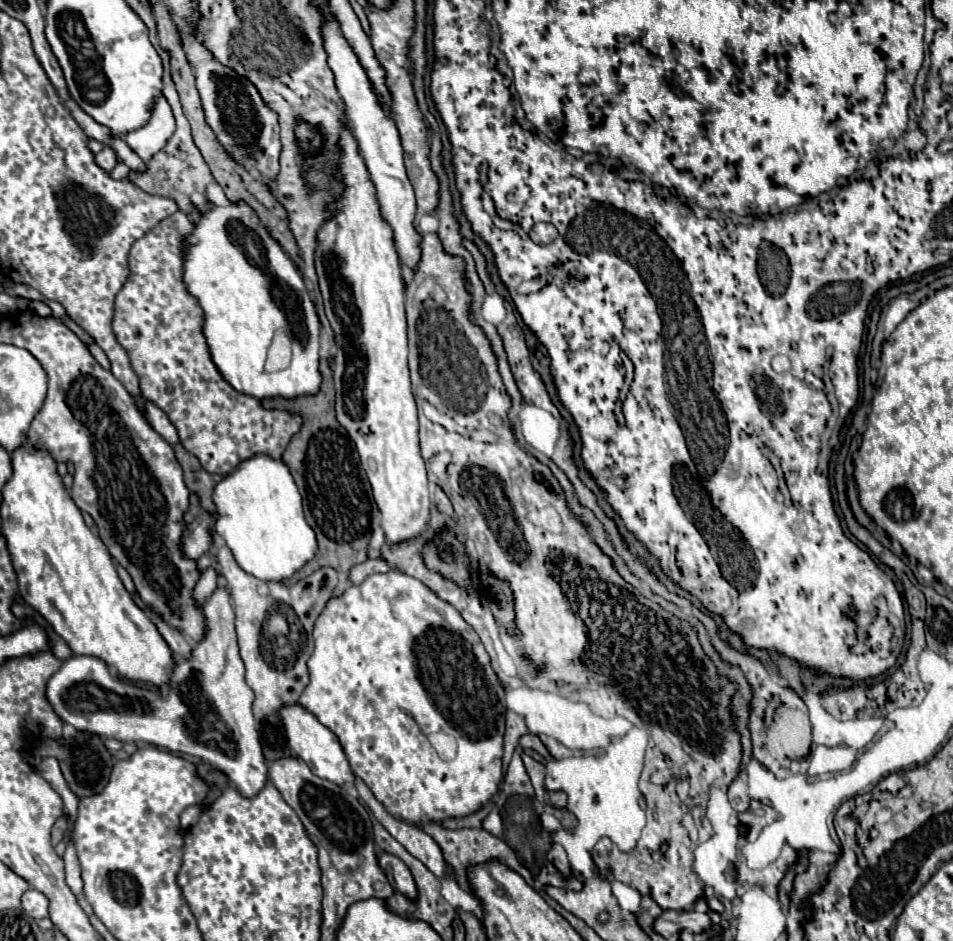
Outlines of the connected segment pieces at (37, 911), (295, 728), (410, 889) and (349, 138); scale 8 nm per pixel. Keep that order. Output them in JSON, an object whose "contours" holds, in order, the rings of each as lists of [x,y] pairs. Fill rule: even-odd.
{"contours":[[[[29,888],[29,890],[23,894],[21,902],[23,902],[23,910],[25,910],[31,918],[35,918],[35,920],[45,918],[45,916],[49,914],[49,912],[47,912],[49,900],[47,900],[41,892],[37,892],[37,890],[33,890],[33,888]]],[[[297,704],[281,708],[279,714],[283,720],[291,750],[307,762],[307,766],[313,770],[313,774],[317,774],[319,778],[325,778],[329,782],[335,782],[339,786],[343,786],[347,782],[351,782],[351,784],[355,782],[355,774],[351,770],[347,754],[345,754],[343,746],[339,744],[337,736],[329,728],[321,726],[321,722],[317,722],[317,718],[313,718],[313,714],[305,714],[305,710],[301,710],[301,706],[297,706]]],[[[379,852],[379,864],[385,870],[391,886],[395,890],[399,890],[403,896],[407,896],[411,902],[415,902],[417,900],[417,886],[411,876],[411,870],[397,856],[391,856],[385,852]]],[[[343,130],[341,134],[341,140],[339,140],[341,148],[343,148],[343,158],[341,158],[341,176],[345,180],[345,194],[343,194],[343,200],[337,202],[337,210],[339,214],[331,220],[331,222],[325,222],[323,228],[319,230],[319,236],[317,236],[317,256],[315,256],[315,264],[317,264],[317,274],[319,274],[319,288],[321,288],[321,294],[323,294],[323,304],[325,304],[325,314],[331,322],[331,328],[335,332],[335,344],[337,344],[337,352],[335,352],[335,366],[333,366],[333,378],[335,378],[335,390],[337,390],[337,404],[335,404],[335,410],[337,410],[337,420],[339,424],[349,432],[349,438],[355,442],[357,446],[357,452],[361,456],[361,464],[369,476],[369,482],[373,486],[373,496],[375,496],[375,502],[381,510],[381,526],[385,530],[385,536],[391,544],[395,542],[401,542],[401,540],[407,540],[407,538],[415,538],[419,532],[423,532],[427,528],[427,520],[429,520],[429,508],[431,508],[431,500],[429,500],[429,490],[427,490],[427,472],[425,472],[425,464],[423,464],[423,458],[421,458],[421,450],[419,450],[419,420],[417,420],[417,404],[415,404],[415,398],[413,398],[413,392],[411,392],[411,378],[409,378],[409,366],[407,366],[407,354],[409,354],[409,348],[407,348],[407,320],[405,320],[405,284],[401,280],[401,264],[399,264],[399,258],[397,258],[397,250],[393,246],[393,232],[389,228],[389,224],[381,218],[381,212],[379,212],[379,204],[377,204],[377,196],[375,196],[375,186],[369,178],[369,170],[359,154],[359,148],[357,148],[357,142],[351,134],[351,130]]]]}

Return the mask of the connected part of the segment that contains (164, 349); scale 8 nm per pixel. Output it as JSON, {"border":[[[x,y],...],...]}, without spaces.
{"border":[[[175,212],[131,246],[129,278],[115,300],[113,334],[131,358],[131,366],[139,376],[141,394],[167,414],[171,424],[177,428],[185,450],[193,454],[207,472],[229,474],[253,456],[271,456],[281,460],[291,436],[297,432],[297,426],[301,426],[301,418],[287,410],[265,410],[257,398],[233,390],[221,378],[209,358],[205,336],[201,334],[201,308],[193,298],[189,298],[189,294],[185,294],[185,284],[181,282],[181,234],[185,234],[185,230],[189,230],[189,216]]]}

